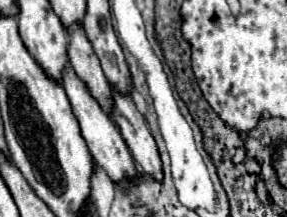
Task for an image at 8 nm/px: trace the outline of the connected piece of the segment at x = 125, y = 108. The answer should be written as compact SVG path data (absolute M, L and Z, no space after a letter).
M111 90L111 98L115 98L115 110L111 110L111 118L127 142L135 162L145 174L161 180L163 174L159 152L143 114L137 110L133 98L123 98L123 94L115 94L115 90Z

